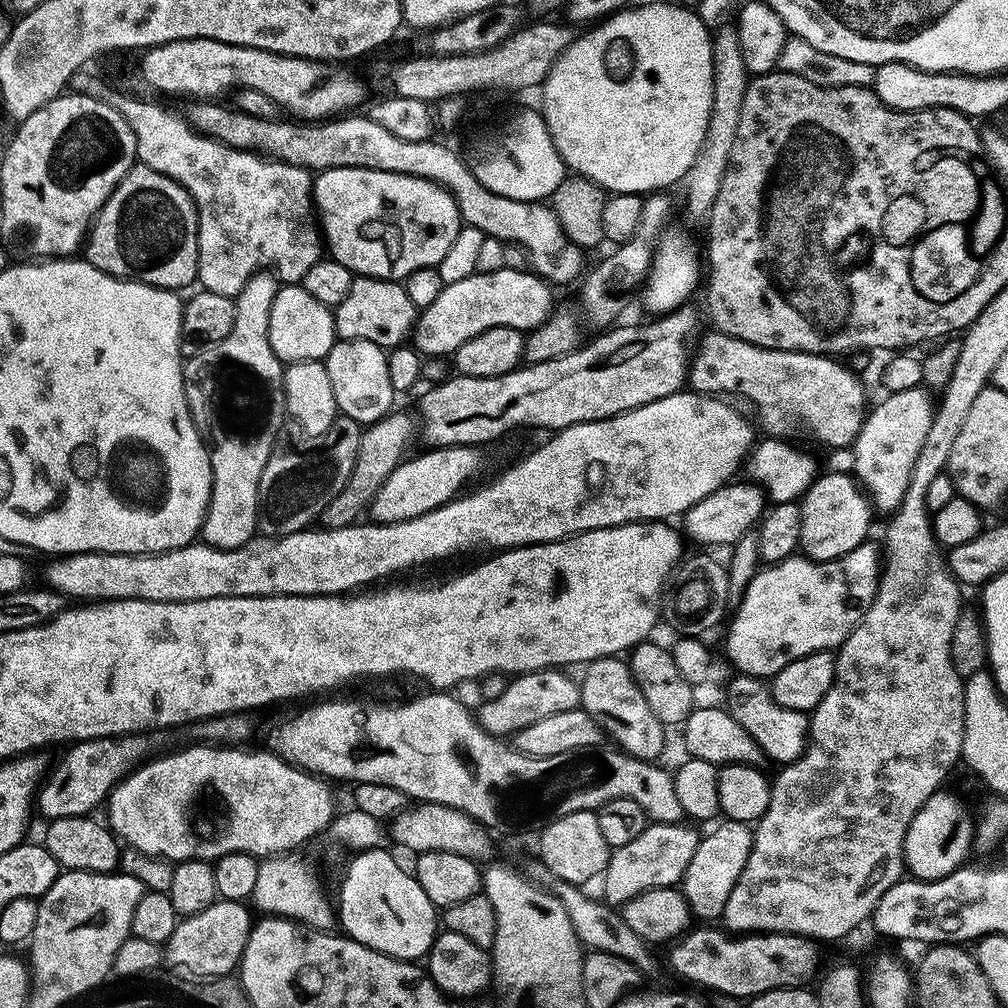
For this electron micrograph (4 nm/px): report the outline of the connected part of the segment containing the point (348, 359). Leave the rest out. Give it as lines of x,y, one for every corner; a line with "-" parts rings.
340,340
330,350
326,367
330,374
330,386
334,386
334,398
339,415
356,424
371,426
383,420
397,407
398,393
390,378
389,353
374,346
374,342

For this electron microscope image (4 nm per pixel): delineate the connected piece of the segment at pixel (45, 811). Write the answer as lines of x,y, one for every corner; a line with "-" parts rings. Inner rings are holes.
137,734
117,736
114,740
85,740
82,744
71,745
57,764
55,761
38,793
39,815
41,812
48,822
92,816
95,808
99,804
101,807
113,790
157,751
154,737
152,734

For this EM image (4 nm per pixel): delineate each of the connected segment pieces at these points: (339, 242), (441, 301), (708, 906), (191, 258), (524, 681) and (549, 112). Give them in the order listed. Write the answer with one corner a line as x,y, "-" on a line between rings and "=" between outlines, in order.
332,168
315,179
313,199
331,259
359,277
401,283
418,270
437,269
464,229
455,198
439,184
410,175
=
505,266
498,273
468,274
465,280
445,283
438,291
438,299
434,306
424,308
419,313
414,333
414,348
425,357
448,356
455,357
459,348
466,342
478,338
478,334
486,334
486,330
495,328
513,328
525,334
531,334
547,323
553,316
556,300
552,297
553,285
543,276
537,276
531,271
519,272
516,268
=
725,819
723,823
717,823
717,828
701,839
694,862
690,862
684,875
682,891
692,908
693,917
700,922
716,922
723,917
726,902
734,886
738,886
738,878
742,870
746,870
746,862
752,853
753,833
749,825
730,819
=
137,166
118,186
116,193
96,217
86,241
86,259
98,270
117,280
135,280
152,288
179,293
197,283
200,274
200,211
181,184
154,170
=
545,670
543,672
526,672
515,677
516,680
497,700
484,704
478,710
478,721
490,736
512,738
524,728
550,718
550,714
575,712
581,707
580,684
568,677
564,670
=
648,4
645,8
632,6
623,12
617,12
607,17
591,30
585,31
569,49
561,54
542,85
544,120
548,124
553,142
567,167
575,175
584,176
586,179
594,181
605,192
617,196
655,194
661,190
672,190
679,180
680,183
687,181
688,171
692,169
698,158
698,150
702,150
702,142
706,138
706,130
710,126
710,114
714,106
713,39
714,36
709,25
705,24
693,9
691,12
690,9
679,8
676,4

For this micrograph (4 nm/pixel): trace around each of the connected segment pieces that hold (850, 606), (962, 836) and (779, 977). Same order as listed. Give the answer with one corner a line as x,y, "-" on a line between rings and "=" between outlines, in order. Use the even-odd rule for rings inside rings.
865,542
858,550
846,554
841,560
819,564
797,554
791,560
765,567
757,572
754,582
744,589
739,601
740,609
731,617
728,628
728,656
740,672
748,676
777,676
790,662
798,662
810,654
838,650
852,637
852,632
864,620
864,616
876,601
882,579
882,552
=
949,790
935,792
922,806
910,826
904,843
905,869
917,880
941,880
969,863
968,855
976,844
977,821
968,808
=
716,926
698,928
681,936
671,945
668,964
682,979
700,988
709,988
712,994
751,1002
774,990
804,988
812,979
813,983
821,971
820,952
816,949
819,947
805,937
770,932
733,938
727,931
719,927
716,929

